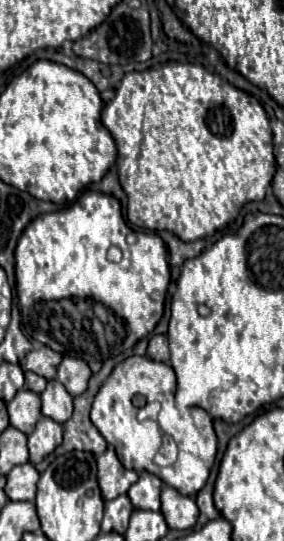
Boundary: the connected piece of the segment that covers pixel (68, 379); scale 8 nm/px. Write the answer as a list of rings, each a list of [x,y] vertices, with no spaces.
[[[65,356],[57,370],[57,380],[67,388],[67,392],[71,396],[83,394],[87,390],[89,378],[91,378],[91,370],[81,358]]]

